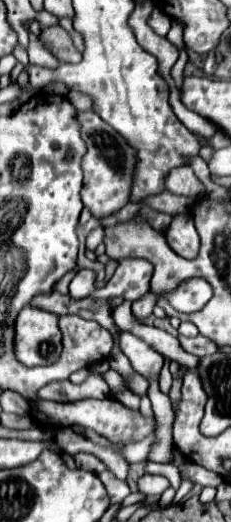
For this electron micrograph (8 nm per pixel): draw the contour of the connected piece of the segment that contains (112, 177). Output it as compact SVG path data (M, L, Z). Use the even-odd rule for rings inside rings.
M79 113L81 133L87 143L87 155L83 159L83 205L93 217L109 217L123 209L131 201L133 175L137 167L137 149L133 149L123 135L119 135L109 123L105 123L97 113Z

